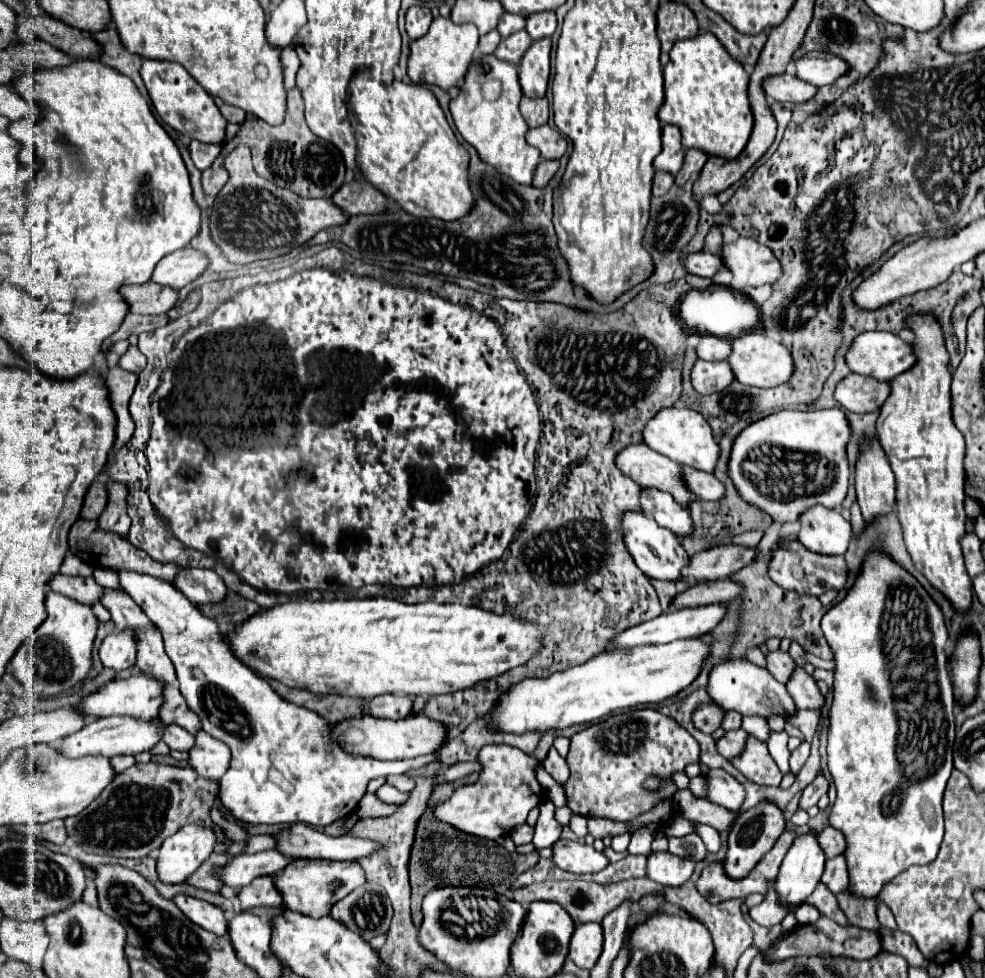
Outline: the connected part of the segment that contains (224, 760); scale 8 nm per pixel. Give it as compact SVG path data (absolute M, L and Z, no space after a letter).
M198 732L196 744L190 750L190 764L200 776L220 780L230 768L230 748L206 732Z

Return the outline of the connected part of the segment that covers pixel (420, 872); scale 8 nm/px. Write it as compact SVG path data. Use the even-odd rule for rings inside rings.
M454 782L450 784L440 784L434 788L428 808L424 810L418 830L416 830L416 840L412 846L412 856L410 856L410 884L412 884L412 922L416 926L422 924L422 898L432 890L432 888L444 888L444 886L466 886L466 888L488 888L498 894L504 894L514 880L536 866L540 860L538 852L530 854L518 854L518 852L506 852L502 846L496 842L488 842L476 836L460 834L460 832L448 832L448 826L438 824L432 816L432 804L446 802L454 792Z

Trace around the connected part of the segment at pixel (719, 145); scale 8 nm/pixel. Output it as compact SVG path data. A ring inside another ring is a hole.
M710 32L680 40L664 68L664 104L658 110L658 120L680 128L684 150L698 148L710 156L732 160L744 150L752 132L748 78L742 64L732 60Z

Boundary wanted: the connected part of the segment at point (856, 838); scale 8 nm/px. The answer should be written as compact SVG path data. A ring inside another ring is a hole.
M884 552L868 554L862 572L846 598L832 606L822 618L822 632L836 662L826 750L838 798L830 808L828 822L846 838L844 858L850 876L848 892L856 898L876 898L884 884L892 882L900 872L910 866L930 864L936 858L944 836L942 794L954 768L954 732L900 732L900 728L896 728L896 708L892 708L888 668L892 668L892 664L924 664L924 668L932 668L932 672L936 672L936 688L940 688L940 700L944 700L944 712L954 716L952 684L946 672L948 632L940 608L926 590Z

